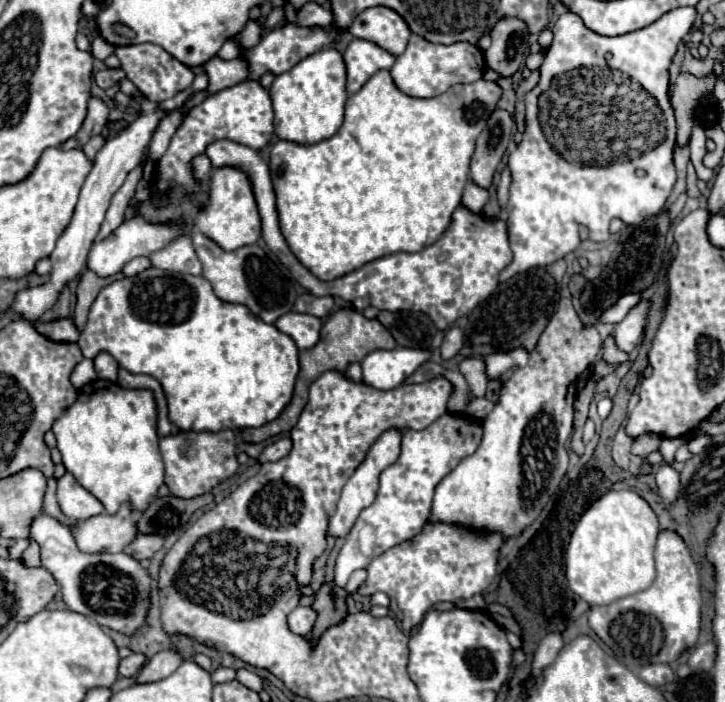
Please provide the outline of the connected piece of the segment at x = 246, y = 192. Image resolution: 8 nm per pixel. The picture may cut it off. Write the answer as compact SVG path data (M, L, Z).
M216 167L210 179L210 197L204 211L196 213L194 225L206 237L214 239L224 251L234 251L238 247L256 243L262 233L262 221L254 197L254 189L248 173L238 167Z

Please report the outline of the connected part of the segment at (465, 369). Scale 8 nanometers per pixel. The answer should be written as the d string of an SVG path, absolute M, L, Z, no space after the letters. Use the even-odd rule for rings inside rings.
M474 357L462 359L460 361L460 373L464 375L464 379L466 379L468 387L470 387L470 393L474 397L484 397L488 379L486 379L486 373L484 373L482 359L474 359Z

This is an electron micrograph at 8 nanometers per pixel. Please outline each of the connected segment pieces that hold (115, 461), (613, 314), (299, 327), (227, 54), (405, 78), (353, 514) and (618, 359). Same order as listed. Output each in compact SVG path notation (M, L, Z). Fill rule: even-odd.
M104 379L90 381L78 389L78 399L62 411L52 425L52 431L56 435L66 471L72 473L74 479L86 487L110 515L116 513L124 501L130 501L136 511L142 511L162 485L164 465L158 451L156 399L150 389L124 389L118 383Z
M624 293L612 307L604 309L598 323L620 323L626 313L634 307L634 303L638 303L640 299L640 293Z
M290 311L286 315L282 315L282 319L278 319L274 323L282 333L290 335L298 349L310 349L318 343L320 339L320 329L322 329L322 319L314 317L314 315L304 315L304 313L296 313Z
M232 37L232 39L228 39L228 41L222 45L222 49L218 51L218 57L220 57L220 59L236 59L236 57L240 55L240 51L242 51L242 45Z
M412 33L406 51L396 57L396 63L390 69L390 73L392 73L396 87L402 93L410 97L418 97L418 99L430 99L430 97L438 97L446 93L452 85L474 83L482 79L484 69L486 69L484 53L476 45L460 43L460 41L452 45L438 45Z
M388 429L384 431L376 441L374 445L370 447L370 451L366 453L364 461L358 465L358 469L352 473L352 477L348 479L348 483L344 485L342 489L342 495L340 495L340 501L338 501L338 509L336 513L332 515L330 519L330 525L328 525L328 533L334 535L334 537L346 537L352 529L352 525L356 523L358 515L362 509L370 507L374 497L376 497L376 491L378 491L378 479L380 479L380 473L390 467L398 455L400 455L400 443L402 443L402 431L400 429Z
M608 335L608 337L606 337L606 341L604 341L602 359L604 359L606 363L618 363L618 365L620 365L620 363L624 363L624 361L628 359L628 353L626 353L626 351L622 351L622 349L618 349L614 335Z

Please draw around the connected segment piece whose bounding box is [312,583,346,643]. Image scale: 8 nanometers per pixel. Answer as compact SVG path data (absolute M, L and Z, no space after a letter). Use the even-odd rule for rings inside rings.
M324 583L320 587L320 591L314 597L312 607L318 611L318 621L316 621L314 633L312 633L312 643L316 643L316 639L322 635L322 631L326 631L328 627L332 627L344 619L346 607L336 601L336 597L332 593L332 583Z

